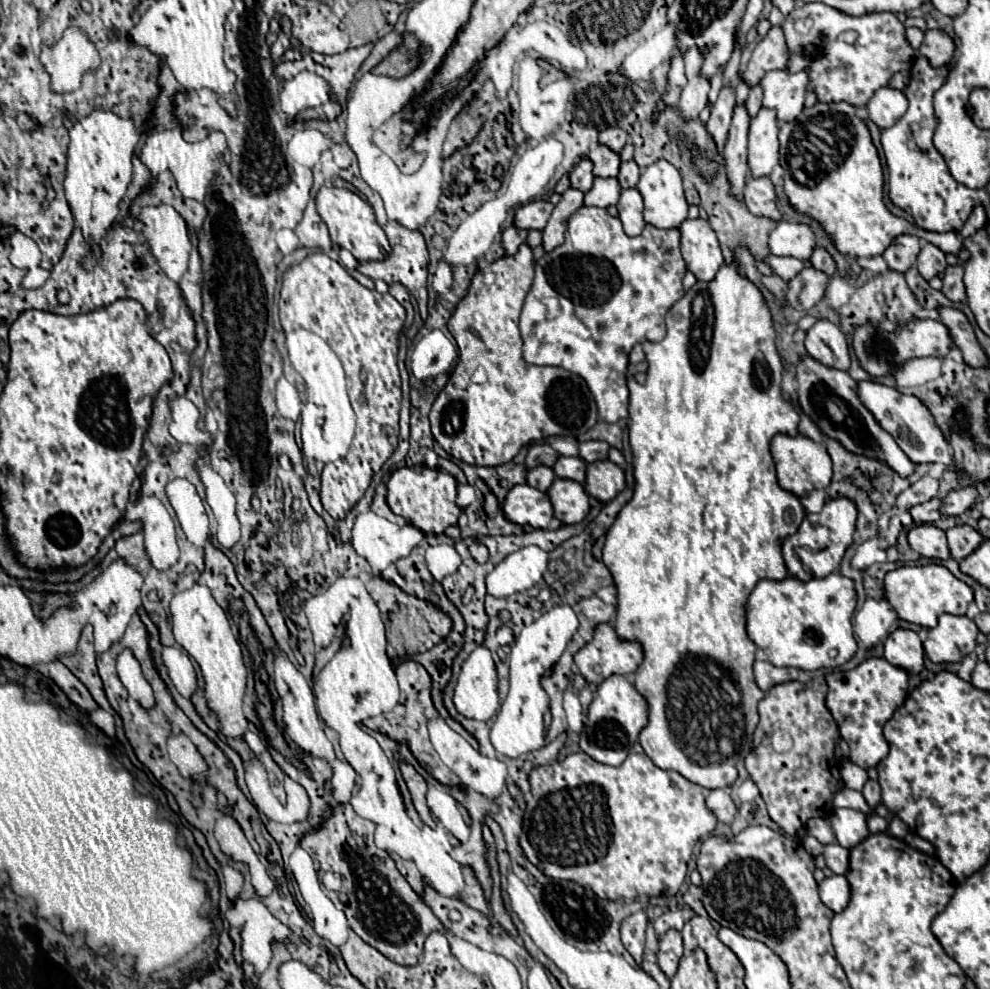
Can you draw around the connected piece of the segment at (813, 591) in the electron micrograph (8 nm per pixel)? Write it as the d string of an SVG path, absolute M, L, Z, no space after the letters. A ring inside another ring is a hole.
M837 571L823 579L809 581L799 581L795 577L785 577L783 581L763 579L749 597L747 633L749 639L767 653L775 667L797 667L807 671L839 667L857 651L851 627L855 603L857 593L853 581ZM831 649L837 651L835 657L829 657Z

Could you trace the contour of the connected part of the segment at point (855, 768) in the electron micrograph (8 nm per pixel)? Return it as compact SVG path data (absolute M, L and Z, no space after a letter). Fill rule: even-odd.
M843 761L841 765L841 779L847 787L851 789L861 789L867 781L867 771L861 769L859 765L855 765L853 761Z

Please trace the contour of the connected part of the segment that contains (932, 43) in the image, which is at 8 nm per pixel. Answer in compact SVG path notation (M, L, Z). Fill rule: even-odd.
M929 29L925 33L925 41L923 41L921 49L919 49L919 55L927 57L931 61L931 65L941 67L941 65L951 61L953 51L955 51L955 43L945 31Z

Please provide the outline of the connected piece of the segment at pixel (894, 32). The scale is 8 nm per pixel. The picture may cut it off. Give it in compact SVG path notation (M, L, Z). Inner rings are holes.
M803 3L785 17L781 27L791 51L787 69L791 73L809 71L809 87L823 103L847 101L863 107L879 87L889 83L893 73L909 71L913 59L917 57L917 51L905 39L905 27L893 13L867 13L851 17L825 3ZM847 29L855 29L859 33L855 43L841 41L841 33ZM819 33L825 33L827 39L821 41L817 37Z

